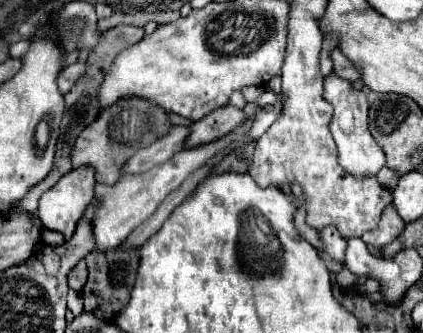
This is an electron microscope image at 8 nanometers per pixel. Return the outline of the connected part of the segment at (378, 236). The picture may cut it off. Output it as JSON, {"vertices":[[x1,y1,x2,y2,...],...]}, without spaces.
{"vertices":[[387,205,377,229,371,231,371,245,383,247,393,239,397,239,403,233,403,229,405,229,405,221,397,215,397,209,393,205]]}

